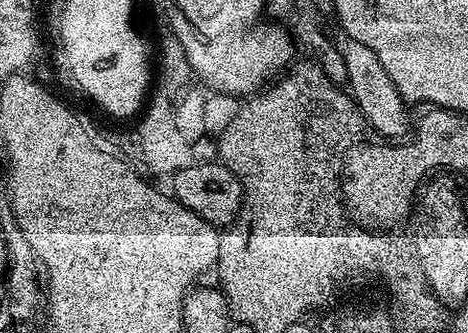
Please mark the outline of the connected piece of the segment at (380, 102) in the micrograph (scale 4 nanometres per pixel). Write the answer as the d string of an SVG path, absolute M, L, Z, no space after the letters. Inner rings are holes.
M339 32L335 36L335 53L342 69L343 66L347 69L348 83L346 82L346 85L349 87L351 97L355 100L355 105L363 114L366 125L370 129L372 126L383 137L380 139L399 140L395 138L403 137L406 139L413 126L413 114L411 118L410 112L407 111L409 109L407 99L397 88L397 84L393 84L393 80L385 72L381 60L377 60L377 52L373 52L373 48L361 44L361 40L357 40L351 34Z

